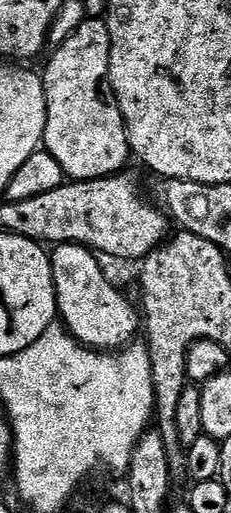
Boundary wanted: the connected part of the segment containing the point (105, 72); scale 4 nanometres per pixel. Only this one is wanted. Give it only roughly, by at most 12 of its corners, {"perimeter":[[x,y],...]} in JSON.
{"perimeter":[[105,18],[57,44],[42,75],[44,149],[67,180],[132,159]]}

